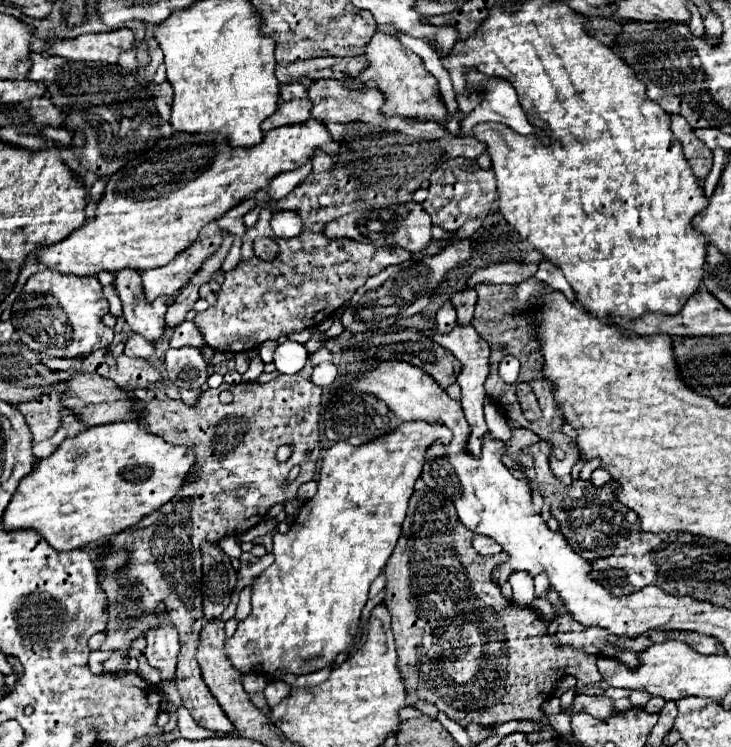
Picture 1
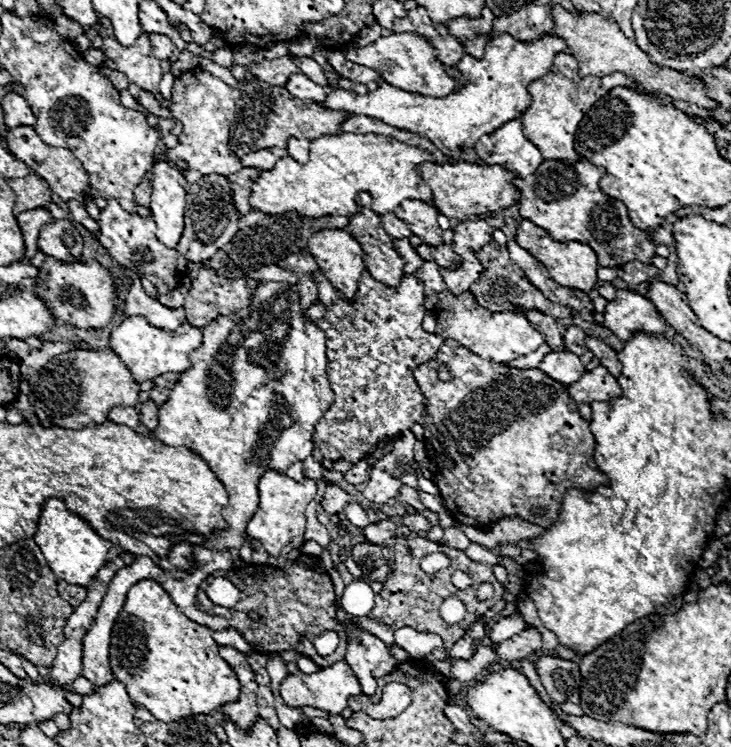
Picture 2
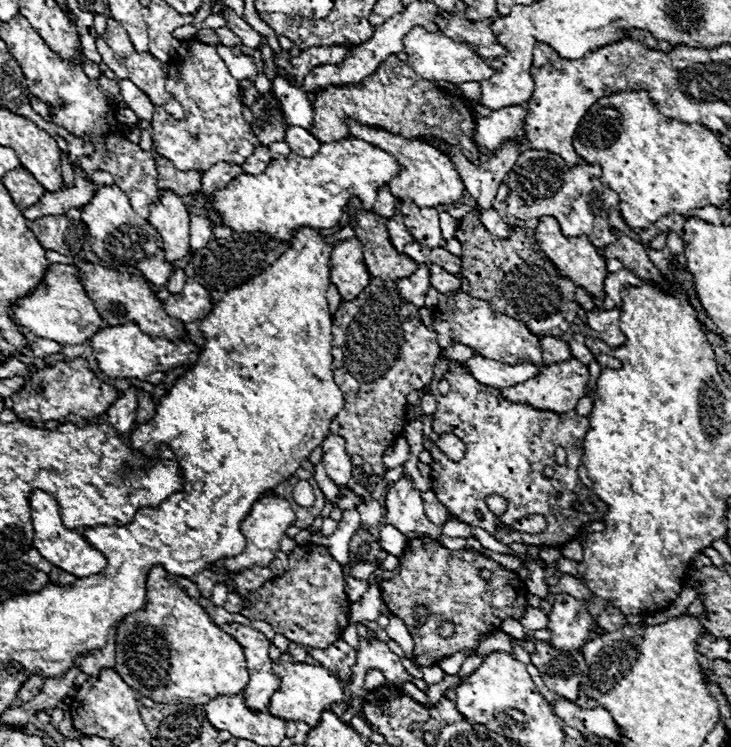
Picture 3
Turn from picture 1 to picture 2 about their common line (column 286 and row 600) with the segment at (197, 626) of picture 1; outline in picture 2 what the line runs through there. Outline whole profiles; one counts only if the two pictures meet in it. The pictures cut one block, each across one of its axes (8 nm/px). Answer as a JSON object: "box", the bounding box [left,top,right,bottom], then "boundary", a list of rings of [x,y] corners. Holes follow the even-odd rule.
{"box":[370,536,502,648],"boundary":[[[396,536],[394,538],[394,566],[392,566],[392,572],[390,576],[382,582],[382,590],[376,594],[376,606],[372,608],[370,612],[370,618],[380,622],[380,624],[388,624],[392,628],[404,628],[404,626],[410,626],[414,630],[420,630],[420,632],[432,632],[432,634],[438,634],[442,636],[444,640],[444,648],[452,648],[466,632],[466,628],[470,624],[474,624],[476,620],[480,620],[488,608],[492,608],[500,598],[502,598],[502,584],[494,578],[492,574],[492,566],[490,564],[484,564],[484,562],[474,562],[466,556],[466,552],[462,550],[456,550],[456,548],[450,548],[450,546],[444,546],[444,544],[438,544],[438,542],[432,542],[432,540],[426,540],[426,538],[420,538],[420,536],[412,536],[412,538],[402,538],[402,536]],[[432,552],[442,552],[450,558],[450,566],[440,570],[440,572],[434,572],[434,574],[426,574],[422,568],[420,568],[420,558],[426,556],[426,554],[432,554]],[[454,570],[462,570],[466,574],[472,576],[474,580],[474,586],[466,588],[466,590],[456,590],[450,582],[450,576]],[[476,580],[490,580],[492,586],[494,586],[494,596],[490,600],[482,600],[478,602],[476,600]],[[448,596],[458,596],[464,606],[466,606],[466,618],[458,624],[446,624],[442,618],[440,618],[440,604],[448,598]]]}

